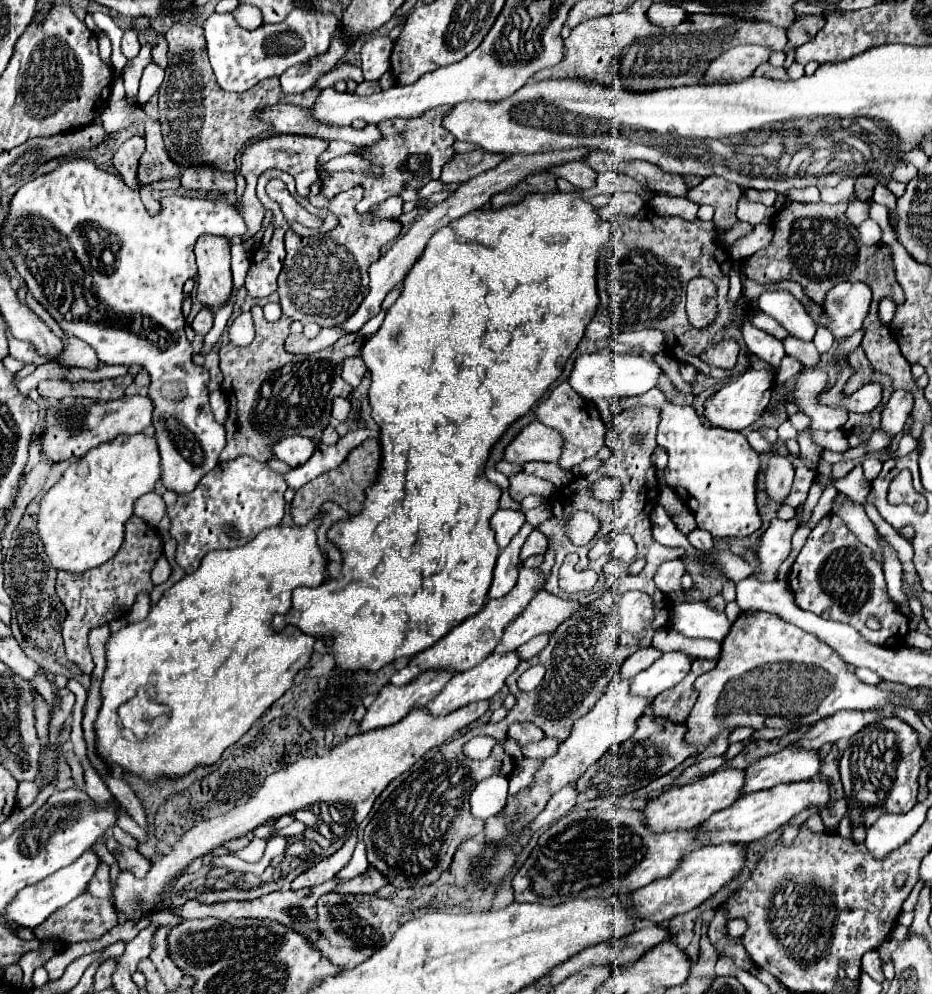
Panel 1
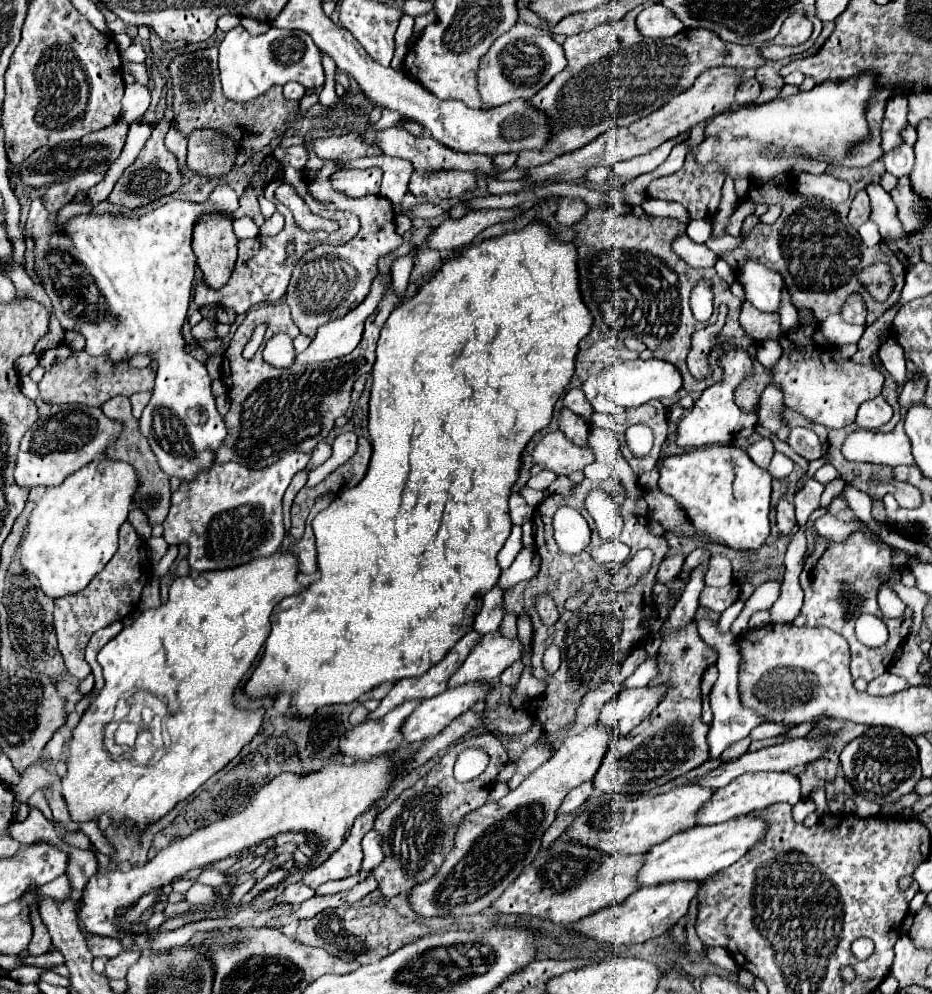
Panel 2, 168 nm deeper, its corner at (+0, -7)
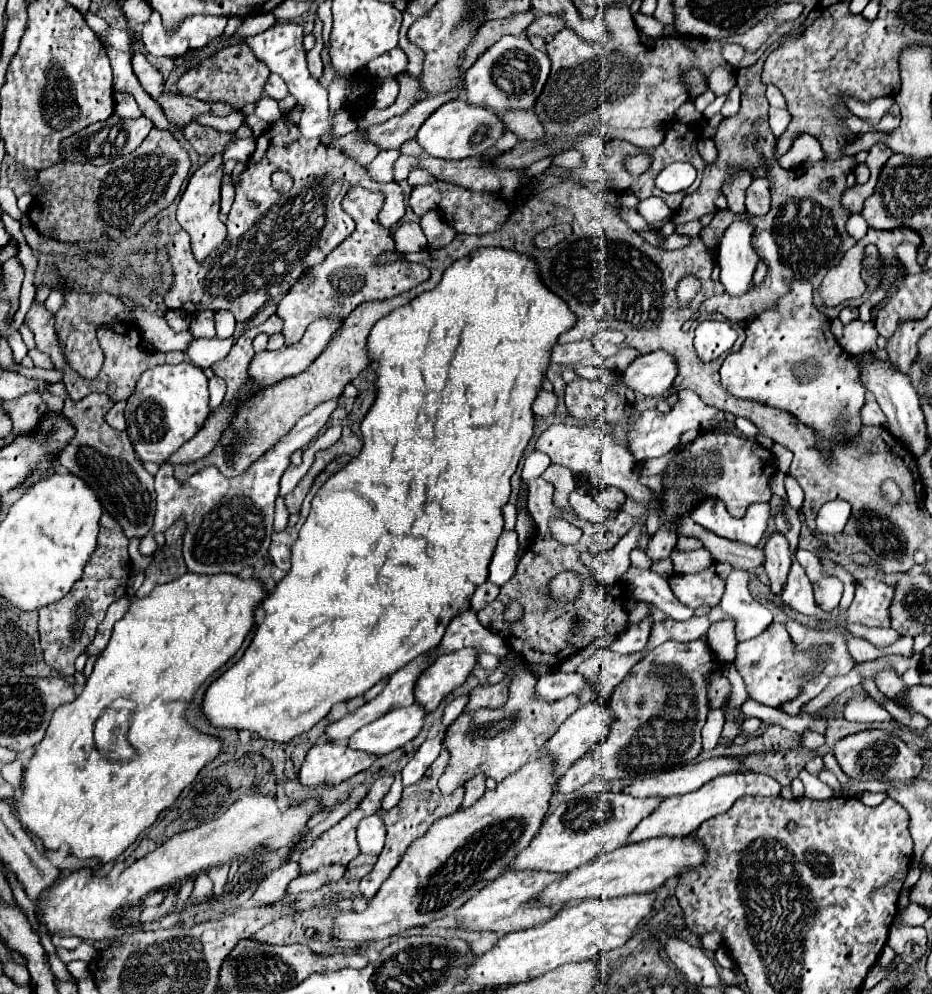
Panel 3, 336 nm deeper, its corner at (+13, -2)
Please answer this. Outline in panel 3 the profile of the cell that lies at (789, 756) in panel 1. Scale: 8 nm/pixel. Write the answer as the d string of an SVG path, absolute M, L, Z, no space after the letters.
M738 771L732 775L720 775L720 777L712 779L712 783L704 783L704 787L700 787L692 793L672 795L672 797L664 799L664 803L652 815L648 815L648 819L642 819L642 823L636 827L636 831L632 831L632 839L628 839L628 843L638 843L638 841L660 837L660 835L690 835L706 819L712 819L712 817L728 811L738 797L744 797L744 795L774 797L774 795L780 795L780 791L782 791L782 785L776 783L776 779L762 775L762 773Z

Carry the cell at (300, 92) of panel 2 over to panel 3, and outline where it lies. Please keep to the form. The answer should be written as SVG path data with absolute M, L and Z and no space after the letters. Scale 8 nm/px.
M270 75L268 83L266 83L266 93L270 97L274 97L276 101L280 101L280 99L284 99L288 95L288 87L286 87L284 79L280 79L278 75Z

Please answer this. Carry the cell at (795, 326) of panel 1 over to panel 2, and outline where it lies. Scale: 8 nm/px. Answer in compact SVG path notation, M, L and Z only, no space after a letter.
M747 258L741 266L737 282L743 286L745 302L763 312L777 312L781 302L783 278L779 272L761 266L761 262Z

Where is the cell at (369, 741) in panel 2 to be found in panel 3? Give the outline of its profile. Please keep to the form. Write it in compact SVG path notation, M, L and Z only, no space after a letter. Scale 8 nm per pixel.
M322 739L308 751L298 779L304 785L340 783L360 771L366 771L374 761L376 757L372 753L350 749L346 741L336 743L332 739Z

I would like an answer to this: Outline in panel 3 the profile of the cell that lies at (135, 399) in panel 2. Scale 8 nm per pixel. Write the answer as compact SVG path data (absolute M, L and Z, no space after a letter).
M120 401L106 415L108 425L112 425L114 429L124 429L126 427L126 423L124 423L124 407L126 407L126 401Z

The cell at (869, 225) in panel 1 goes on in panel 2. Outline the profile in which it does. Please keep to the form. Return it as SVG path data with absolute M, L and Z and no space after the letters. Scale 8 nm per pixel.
M867 220L867 222L863 222L861 226L859 226L859 236L861 236L861 240L867 244L867 246L875 246L875 244L879 244L881 242L881 234L879 234L879 228L877 228L877 224L873 222L873 220Z

